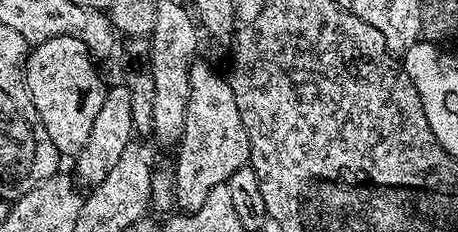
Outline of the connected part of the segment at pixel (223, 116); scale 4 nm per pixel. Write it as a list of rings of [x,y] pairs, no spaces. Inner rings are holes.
[[[193,61],[188,70],[190,96],[184,135],[175,151],[176,204],[175,209],[185,214],[198,212],[206,204],[206,196],[214,188],[225,185],[238,172],[238,168],[249,165],[250,140],[238,116],[238,104],[234,100],[231,81],[224,78],[208,62]]]

